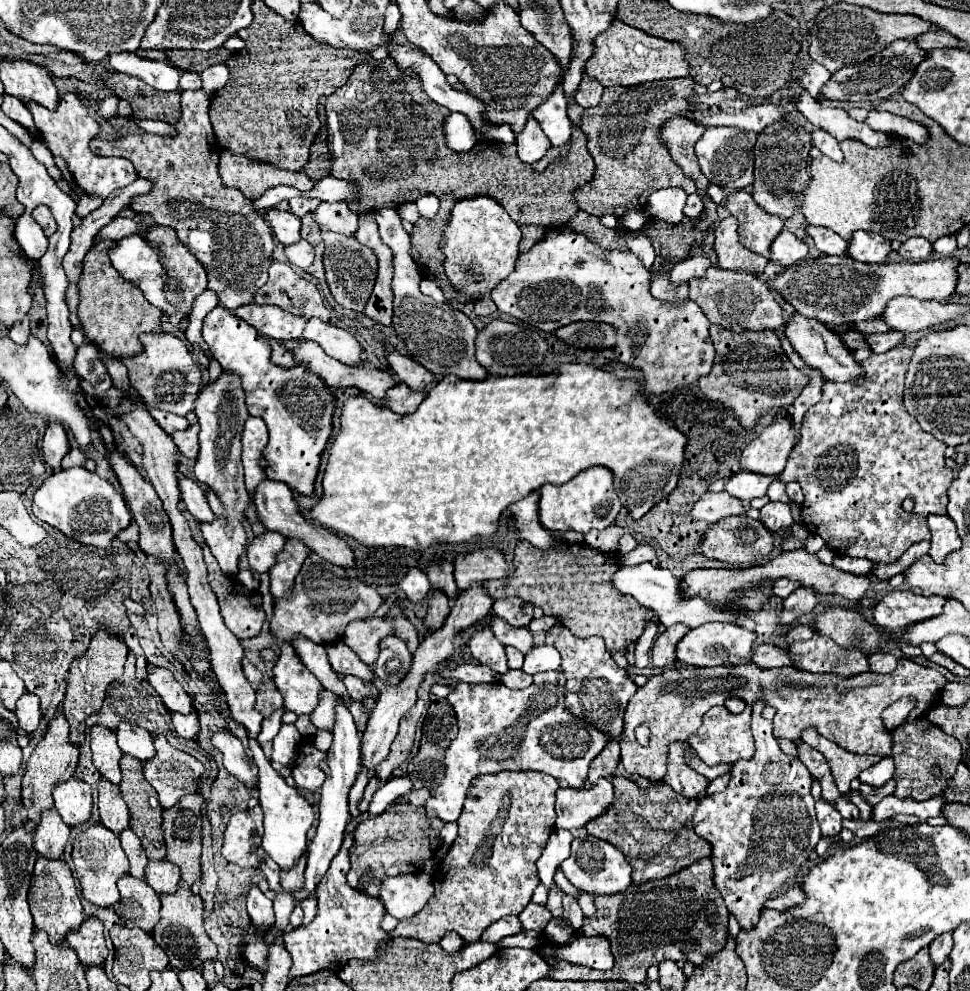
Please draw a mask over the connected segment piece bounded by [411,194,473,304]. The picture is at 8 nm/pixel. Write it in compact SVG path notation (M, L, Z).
M445 194L439 200L441 200L441 208L433 220L419 218L415 222L415 230L411 234L411 250L413 250L413 256L415 256L423 276L433 280L445 292L447 300L471 304L473 300L469 296L453 290L453 286L449 284L449 278L443 272L445 256L441 250L441 238L443 238L445 226L449 222L449 214L453 210L453 204L457 204L457 198L451 194Z

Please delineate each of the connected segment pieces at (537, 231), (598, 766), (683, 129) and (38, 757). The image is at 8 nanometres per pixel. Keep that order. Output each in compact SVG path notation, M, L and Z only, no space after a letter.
M521 226L523 232L523 240L519 242L519 252L527 252L531 246L535 246L537 242L541 242L541 238L545 236L545 228L543 226Z
M609 742L603 752L593 760L591 768L589 768L589 782L595 784L599 778L613 778L617 772L617 766L621 762L621 754L619 754L619 742Z
M677 116L665 122L663 126L663 140L673 156L673 160L683 168L683 172L693 178L697 184L697 192L705 194L709 188L709 180L703 176L701 168L697 166L697 156L693 154L693 146L705 132L705 126L697 126L693 120L685 116Z
M57 714L49 722L49 728L47 728L43 740L37 744L35 752L27 760L27 768L25 768L25 776L23 776L21 800L23 800L25 814L33 826L41 820L41 814L47 808L53 808L53 788L57 784L69 780L75 774L77 760L79 760L79 748L69 744L69 724L63 714Z

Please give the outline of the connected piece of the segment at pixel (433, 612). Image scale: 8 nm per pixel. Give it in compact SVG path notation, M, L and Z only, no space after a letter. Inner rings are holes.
M433 590L431 592L431 598L429 598L429 610L427 610L427 616L423 618L423 626L427 630L439 630L447 616L449 616L449 598L439 592L439 590Z

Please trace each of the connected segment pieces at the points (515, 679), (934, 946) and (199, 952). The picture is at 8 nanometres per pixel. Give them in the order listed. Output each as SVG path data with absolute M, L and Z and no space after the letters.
M509 670L507 674L501 676L501 682L507 688L527 688L533 682L533 678L529 674L525 674L523 670Z
M947 932L947 934L941 934L937 936L931 944L929 944L929 952L931 952L931 960L935 966L941 966L947 958L949 958L949 950L953 948L953 936Z
M179 882L175 894L161 894L161 920L153 928L155 942L165 950L169 956L169 966L177 972L193 968L199 970L205 962L217 958L217 946L203 930L203 900L201 896L193 894L191 888Z

